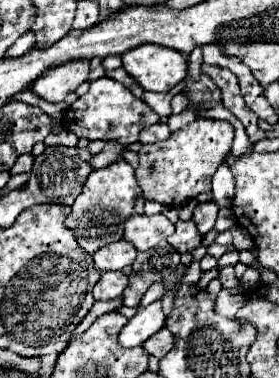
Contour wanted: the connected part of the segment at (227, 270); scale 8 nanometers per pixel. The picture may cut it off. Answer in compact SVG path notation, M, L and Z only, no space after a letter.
M231 266L220 267L219 279L223 288L235 288L240 285L236 279L234 268Z

